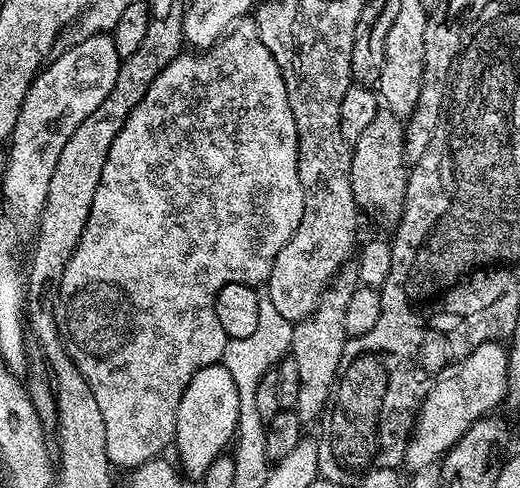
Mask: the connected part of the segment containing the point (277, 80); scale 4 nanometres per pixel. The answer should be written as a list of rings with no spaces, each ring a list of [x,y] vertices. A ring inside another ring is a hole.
[[[242,21],[230,28],[230,32],[217,43],[205,48],[201,53],[183,53],[173,61],[148,85],[148,93],[132,109],[124,129],[116,133],[112,149],[104,161],[104,173],[100,173],[100,185],[96,185],[96,197],[92,197],[92,209],[84,225],[84,233],[64,269],[64,277],[58,286],[54,316],[58,322],[58,332],[66,340],[70,356],[74,358],[80,373],[88,381],[92,393],[96,393],[96,405],[104,416],[104,433],[110,431],[110,387],[118,391],[118,377],[126,377],[130,387],[134,387],[134,417],[138,417],[138,447],[106,447],[111,464],[115,468],[133,469],[144,465],[149,459],[161,456],[174,441],[176,429],[176,409],[180,409],[180,397],[188,389],[188,381],[200,369],[219,362],[226,348],[226,334],[220,329],[216,318],[216,293],[229,283],[247,283],[257,288],[265,284],[272,273],[276,253],[284,249],[286,242],[296,233],[300,217],[304,217],[304,189],[300,185],[298,172],[298,134],[296,121],[292,117],[292,105],[288,105],[288,89],[284,89],[284,77],[280,65],[268,53],[268,45],[260,41],[258,26],[253,21]]]

